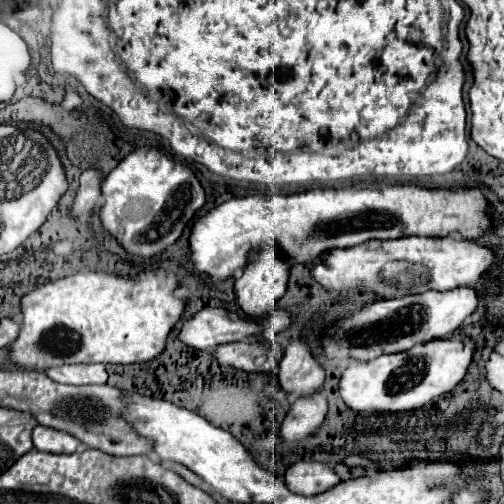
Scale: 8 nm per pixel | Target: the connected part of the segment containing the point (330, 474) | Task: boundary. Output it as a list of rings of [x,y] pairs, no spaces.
[[[299,460],[287,468],[285,482],[287,482],[287,486],[309,488],[309,486],[335,486],[337,482],[341,482],[341,478],[325,462]]]

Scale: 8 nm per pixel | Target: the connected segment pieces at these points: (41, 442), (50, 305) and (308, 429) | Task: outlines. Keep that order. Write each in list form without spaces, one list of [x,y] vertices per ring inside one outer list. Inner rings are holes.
[[[35,426],[33,444],[37,450],[51,452],[51,454],[73,454],[81,446],[81,442],[77,442],[71,434],[45,426]]]
[[[145,270],[137,280],[119,278],[107,272],[77,272],[55,282],[45,282],[21,300],[21,328],[9,344],[9,360],[23,370],[41,370],[63,364],[135,364],[161,354],[169,330],[183,314],[185,302],[173,296],[177,278],[165,270]]]
[[[315,394],[313,398],[305,400],[295,400],[279,430],[279,440],[297,442],[311,436],[323,424],[325,414],[327,414],[327,400],[321,394]]]

